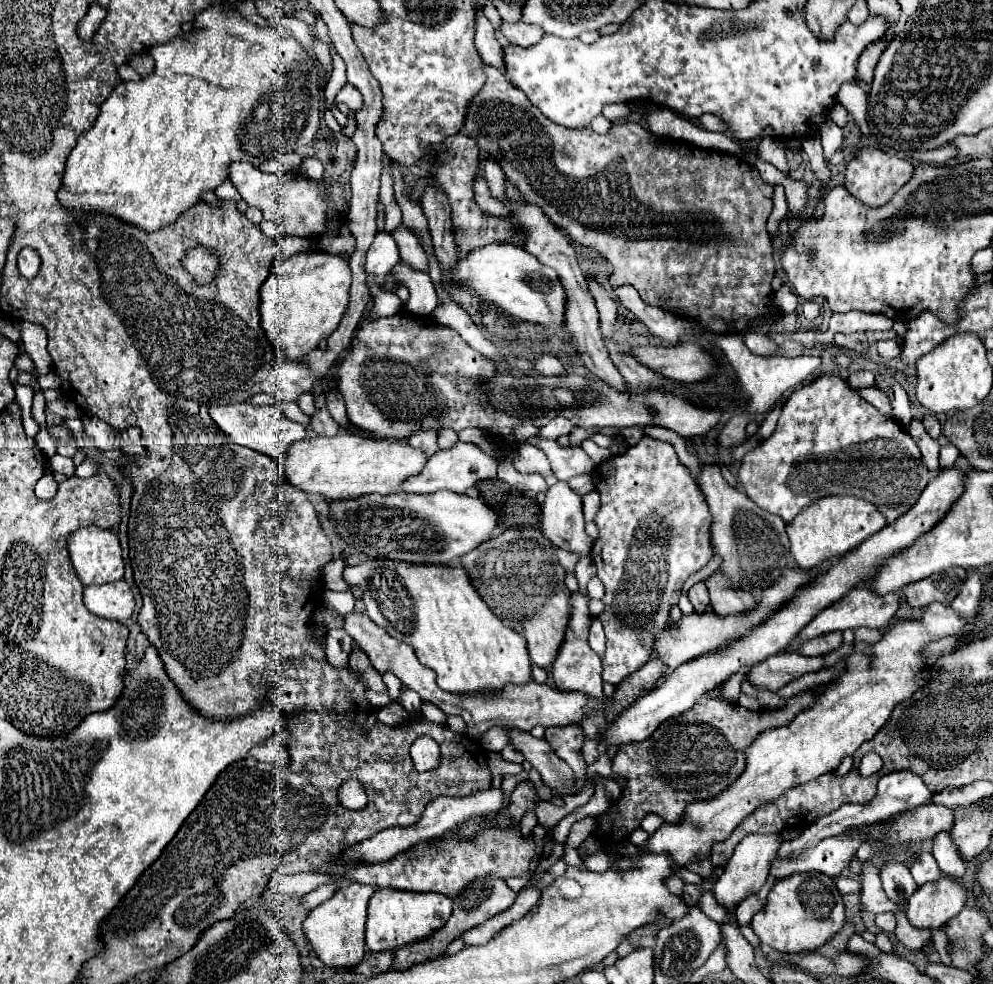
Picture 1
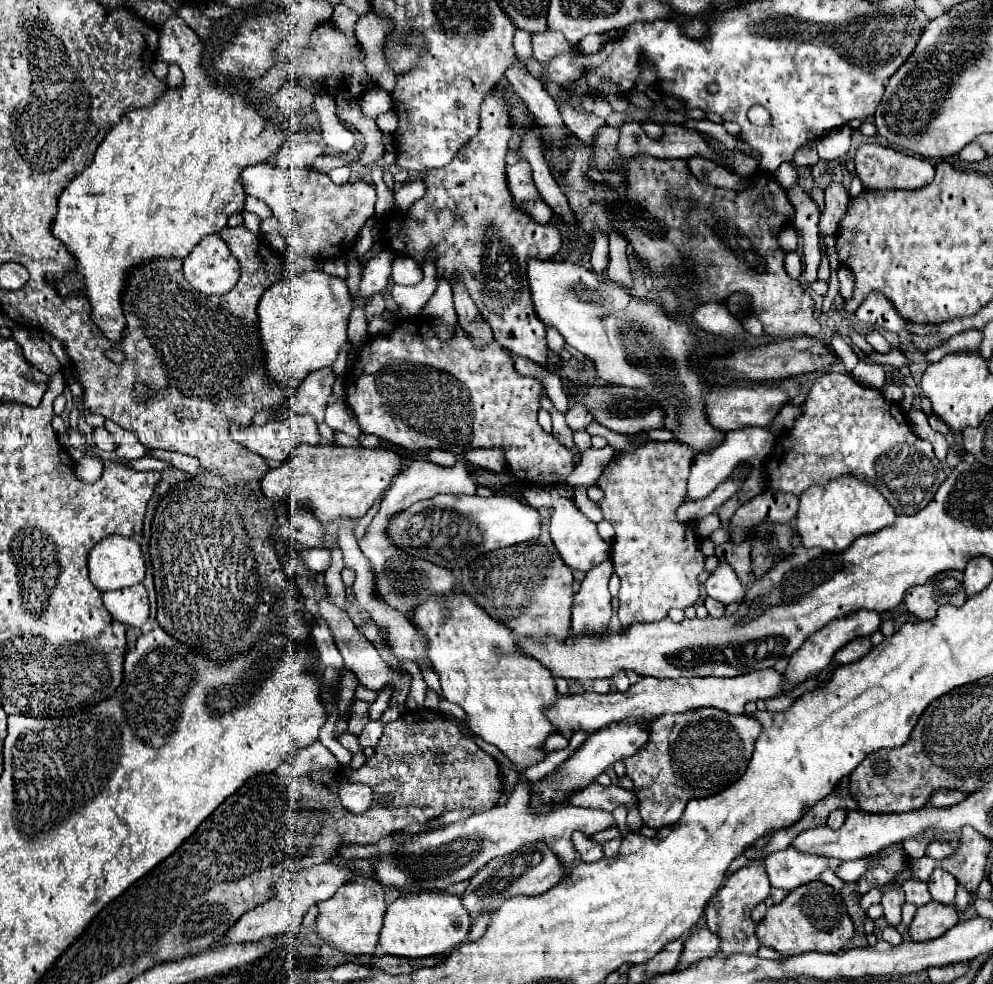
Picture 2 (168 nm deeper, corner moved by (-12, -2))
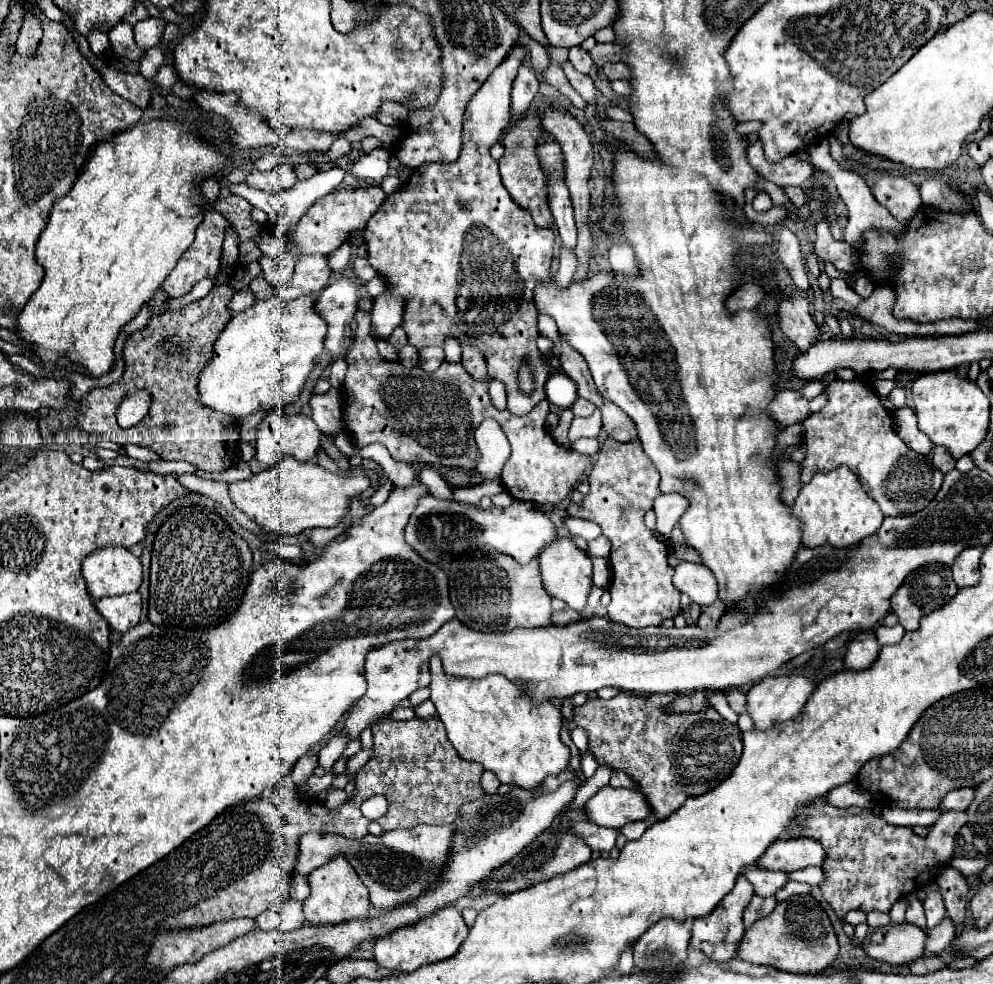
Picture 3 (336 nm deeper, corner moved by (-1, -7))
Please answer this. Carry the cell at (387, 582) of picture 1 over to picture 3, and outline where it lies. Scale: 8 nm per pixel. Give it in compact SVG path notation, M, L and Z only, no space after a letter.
M435 654L429 660L431 666L431 702L437 708L439 718L443 720L447 728L447 738L455 746L461 758L473 760L483 764L485 770L491 770L497 774L497 778L503 784L513 784L521 788L535 788L543 782L549 774L559 774L569 764L569 748L561 742L561 712L549 702L533 702L519 682L503 678L501 674L489 674L485 678L459 678L449 676L443 670L441 658Z

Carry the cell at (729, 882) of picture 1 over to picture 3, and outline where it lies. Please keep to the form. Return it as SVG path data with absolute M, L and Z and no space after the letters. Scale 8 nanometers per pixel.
M739 876L735 886L733 886L733 890L721 900L721 904L717 904L713 914L709 914L707 918L701 918L701 920L693 920L691 946L703 950L715 962L729 962L729 960L733 960L737 956L737 948L739 948L739 942L743 938L743 932L745 932L743 910L751 902L753 894L755 894L755 890L753 890L751 882L745 876Z

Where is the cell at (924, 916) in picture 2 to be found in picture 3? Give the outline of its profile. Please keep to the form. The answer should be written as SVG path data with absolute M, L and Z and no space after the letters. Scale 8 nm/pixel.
M899 924L893 926L887 934L883 944L867 944L865 952L881 962L887 964L909 964L925 954L925 942L929 934L927 930L913 926L913 924Z

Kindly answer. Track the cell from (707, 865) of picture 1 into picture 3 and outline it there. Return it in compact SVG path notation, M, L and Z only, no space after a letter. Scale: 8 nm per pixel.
M749 866L743 870L743 876L749 878L749 882L755 888L757 896L773 896L779 888L783 888L787 884L789 874L781 872L781 870L765 870L759 866Z

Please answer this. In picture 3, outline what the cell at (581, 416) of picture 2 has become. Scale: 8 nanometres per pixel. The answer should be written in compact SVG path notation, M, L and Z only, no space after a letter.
M577 398L575 404L571 406L571 412L573 412L575 416L591 416L593 410L595 410L595 406L593 406L589 400L585 400L585 398Z

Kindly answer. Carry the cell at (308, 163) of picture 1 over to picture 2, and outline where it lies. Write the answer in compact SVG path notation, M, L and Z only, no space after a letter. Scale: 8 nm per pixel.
M340 167L340 169L332 169L328 175L330 175L330 179L332 179L336 185L344 185L344 183L350 181L352 171L350 171L348 167Z

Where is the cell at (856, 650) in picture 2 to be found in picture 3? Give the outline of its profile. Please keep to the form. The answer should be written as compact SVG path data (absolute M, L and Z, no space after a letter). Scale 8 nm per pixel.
M873 630L855 634L847 644L847 652L845 652L845 658L843 658L845 668L863 670L865 666L871 666L871 662L879 656L879 650L881 648L877 644Z

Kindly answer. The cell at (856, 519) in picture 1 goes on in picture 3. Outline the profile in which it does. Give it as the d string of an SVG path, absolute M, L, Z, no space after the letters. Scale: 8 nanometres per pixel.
M837 466L829 472L819 472L815 478L805 484L795 500L793 516L803 522L803 546L831 546L831 548L847 548L863 538L875 534L883 524L883 512L877 502L863 490L855 474L847 466Z

